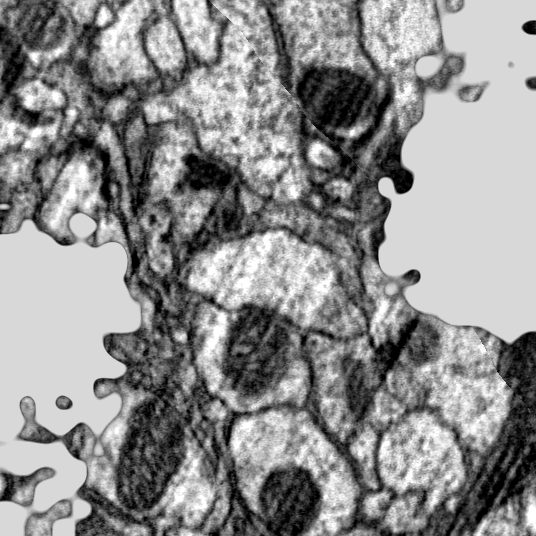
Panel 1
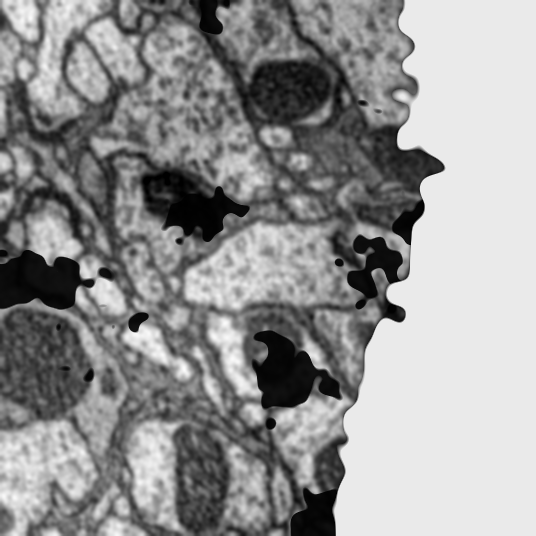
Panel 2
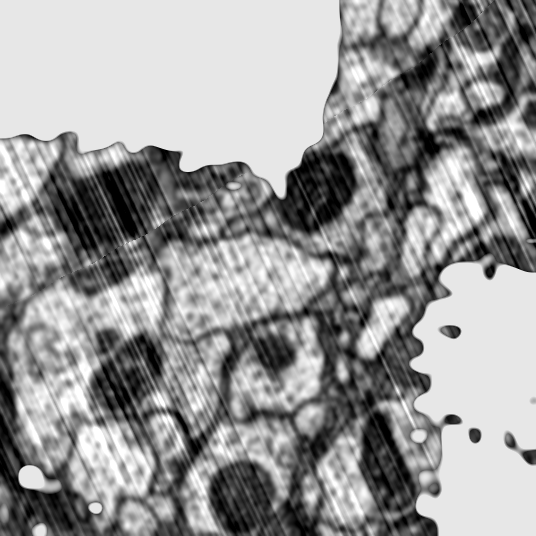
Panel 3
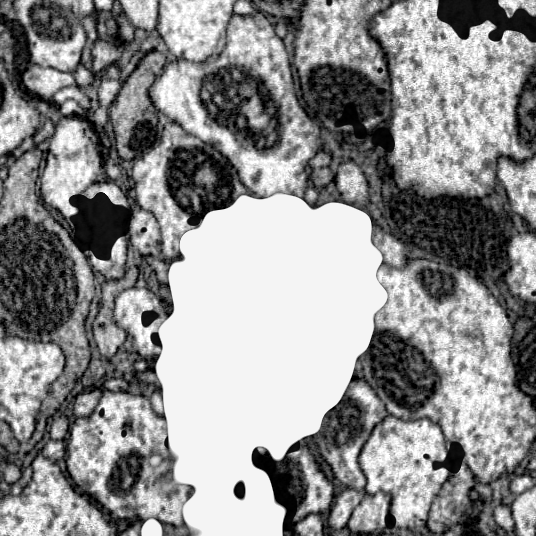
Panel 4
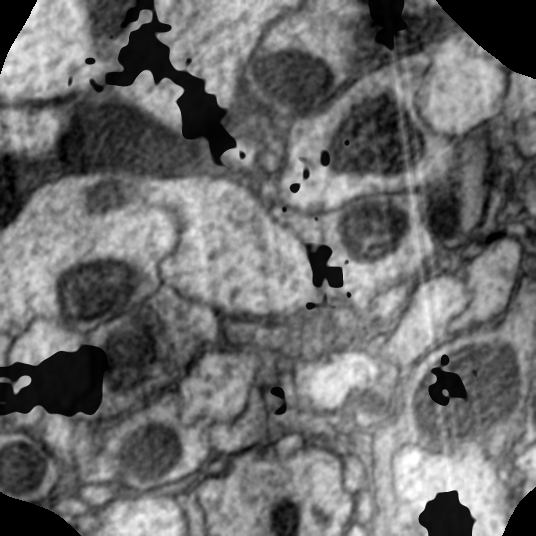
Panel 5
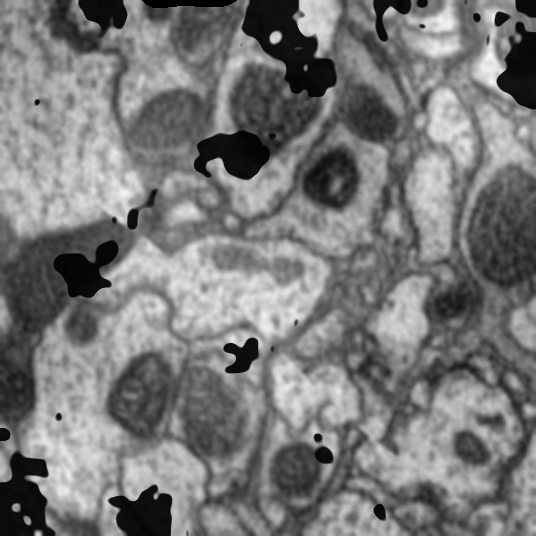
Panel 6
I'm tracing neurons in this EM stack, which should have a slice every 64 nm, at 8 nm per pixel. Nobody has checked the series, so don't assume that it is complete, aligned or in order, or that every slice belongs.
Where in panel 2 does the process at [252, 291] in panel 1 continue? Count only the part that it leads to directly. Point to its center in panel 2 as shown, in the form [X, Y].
[301, 266]

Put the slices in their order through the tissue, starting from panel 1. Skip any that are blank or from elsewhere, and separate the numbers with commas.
1, 2, 3, 4, 5, 6

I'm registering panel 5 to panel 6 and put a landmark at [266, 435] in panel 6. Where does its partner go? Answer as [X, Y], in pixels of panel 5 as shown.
[155, 406]

